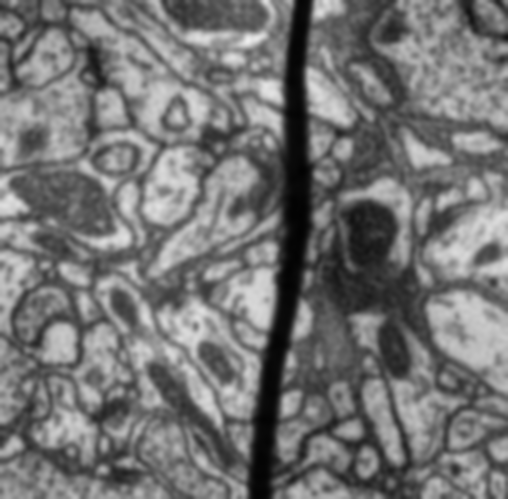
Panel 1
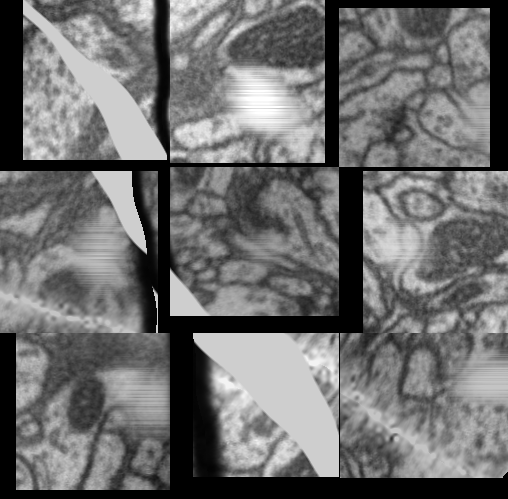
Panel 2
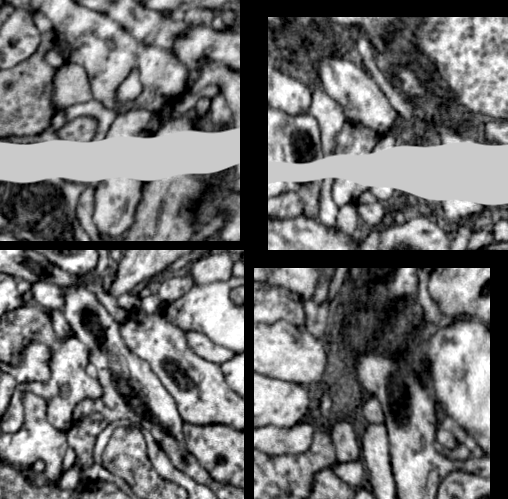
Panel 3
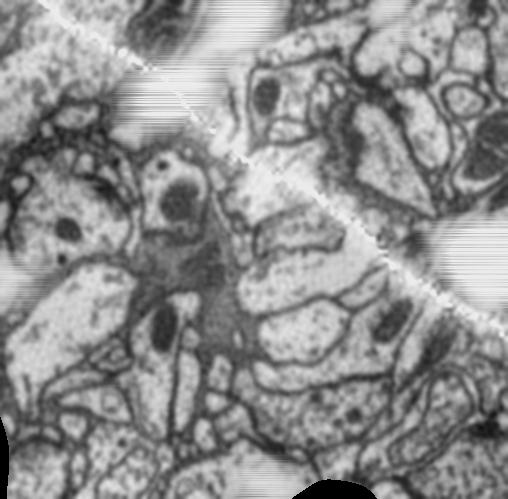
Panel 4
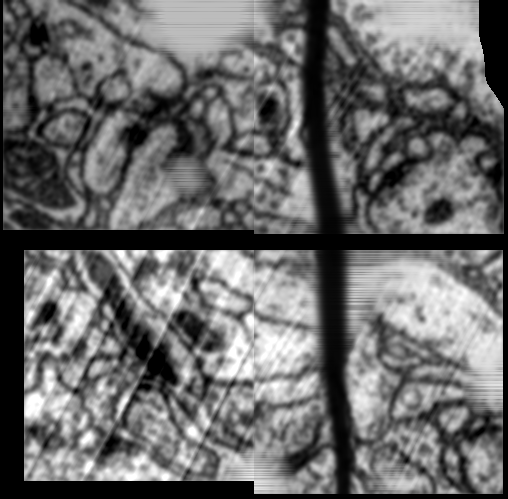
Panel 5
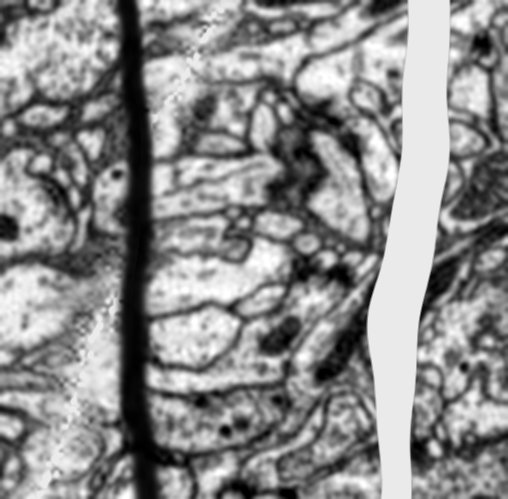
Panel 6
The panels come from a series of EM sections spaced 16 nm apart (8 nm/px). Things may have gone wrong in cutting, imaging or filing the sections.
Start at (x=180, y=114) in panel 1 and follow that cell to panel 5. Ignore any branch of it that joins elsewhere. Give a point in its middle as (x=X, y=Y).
(x=21, y=167)

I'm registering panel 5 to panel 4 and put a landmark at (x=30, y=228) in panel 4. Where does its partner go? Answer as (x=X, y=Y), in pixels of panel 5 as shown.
(x=479, y=208)

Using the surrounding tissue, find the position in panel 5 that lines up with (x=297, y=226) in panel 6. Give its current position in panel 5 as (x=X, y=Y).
(x=179, y=219)

